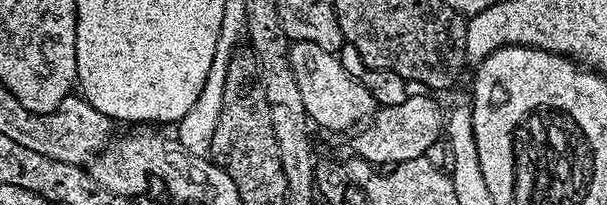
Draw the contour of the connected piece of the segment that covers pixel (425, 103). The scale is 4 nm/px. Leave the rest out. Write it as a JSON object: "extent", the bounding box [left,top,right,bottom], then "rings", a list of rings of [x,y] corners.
{"extent":[352,91,443,167],"rings":[[[417,91],[396,107],[378,108],[368,124],[352,134],[352,152],[374,167],[392,167],[399,161],[426,156],[428,149],[443,137],[443,113],[441,117],[441,109],[433,97],[436,96]]]}

